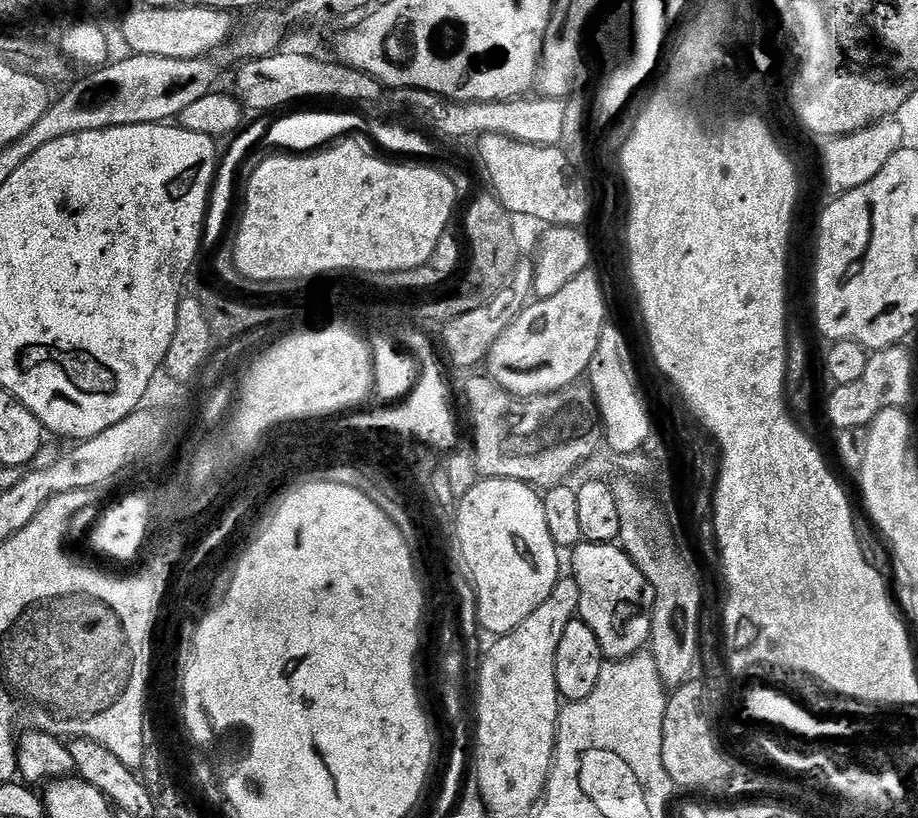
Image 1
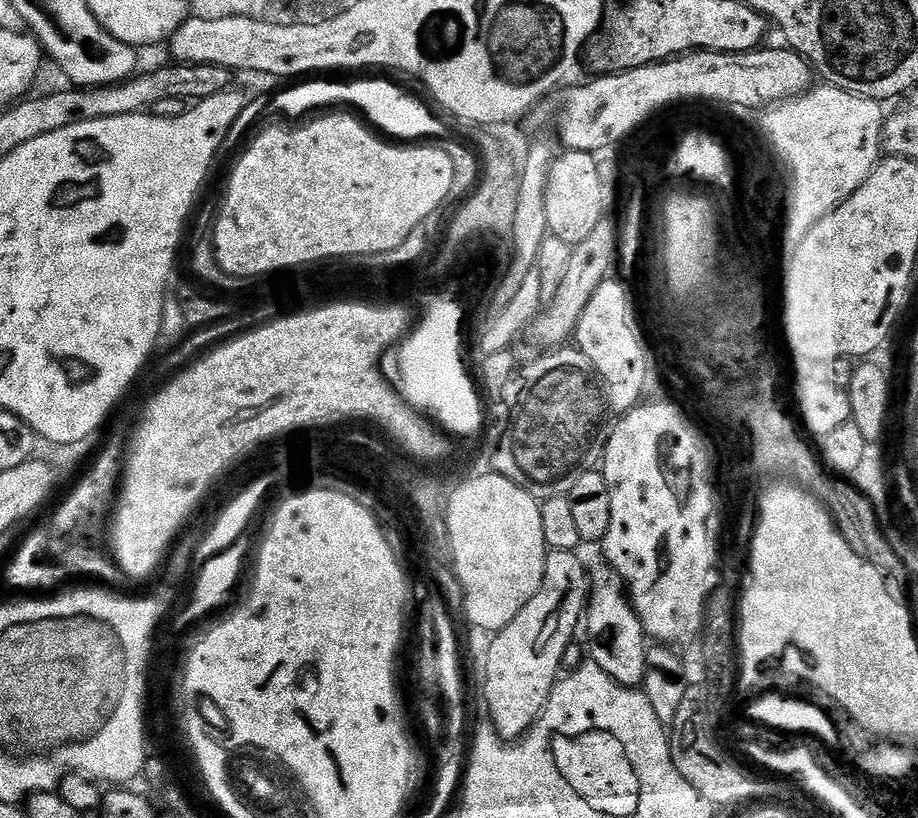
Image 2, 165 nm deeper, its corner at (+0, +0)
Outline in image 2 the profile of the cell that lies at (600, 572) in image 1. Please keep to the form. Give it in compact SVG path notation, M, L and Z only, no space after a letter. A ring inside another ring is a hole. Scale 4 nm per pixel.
M601 566L597 572L590 576L590 595L586 605L586 628L588 624L588 642L586 652L591 663L597 664L603 672L614 682L618 682L623 688L640 688L647 672L646 637L644 627L638 618L638 614L632 609L632 602L628 598L623 580L607 566Z

